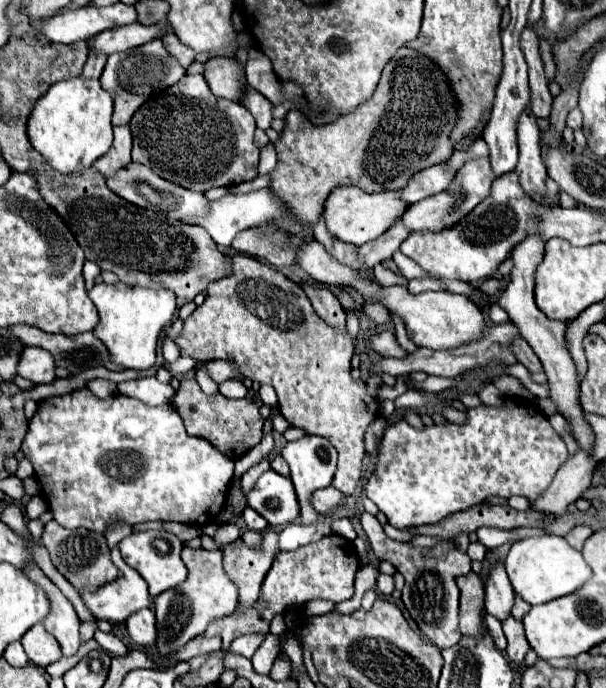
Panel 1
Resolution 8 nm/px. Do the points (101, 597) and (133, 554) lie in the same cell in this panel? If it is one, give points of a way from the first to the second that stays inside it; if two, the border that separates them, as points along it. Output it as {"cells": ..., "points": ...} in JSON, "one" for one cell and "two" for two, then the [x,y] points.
{"cells":"two","points":[[119,545],[124,562],[130,568],[136,570],[148,583],[152,600]]}

